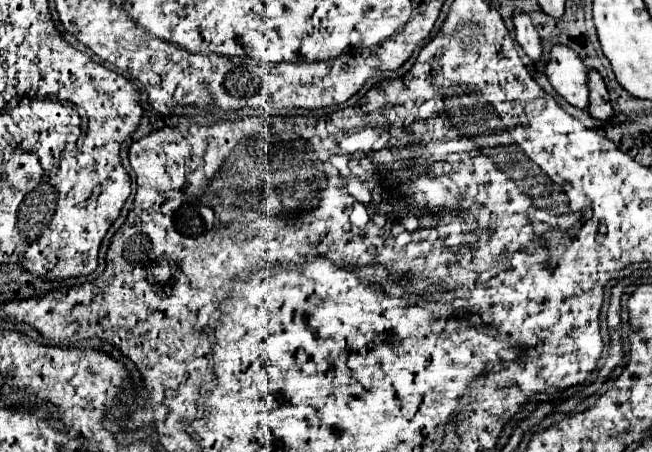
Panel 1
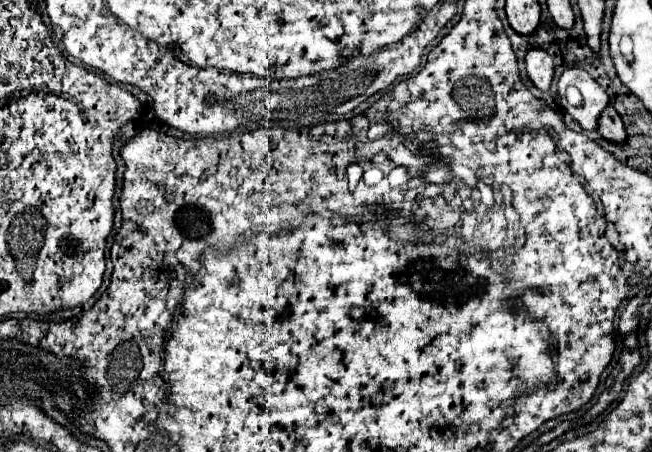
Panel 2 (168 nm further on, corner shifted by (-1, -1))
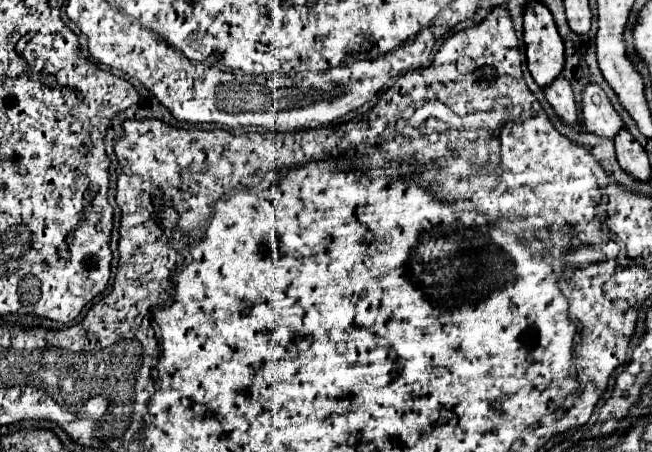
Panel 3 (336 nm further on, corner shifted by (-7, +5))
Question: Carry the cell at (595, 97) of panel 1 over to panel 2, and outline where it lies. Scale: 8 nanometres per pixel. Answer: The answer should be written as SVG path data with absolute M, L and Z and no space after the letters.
M609 104L605 108L605 112L601 112L601 120L597 124L597 132L605 138L605 140L613 140L613 142L623 142L627 138L621 116L617 114L617 110Z

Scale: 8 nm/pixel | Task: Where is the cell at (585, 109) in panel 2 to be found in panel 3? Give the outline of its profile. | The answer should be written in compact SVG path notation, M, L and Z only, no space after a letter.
M589 84L583 90L583 124L587 132L593 132L601 138L615 138L623 128L623 120L617 110L611 106L609 98L597 84Z

